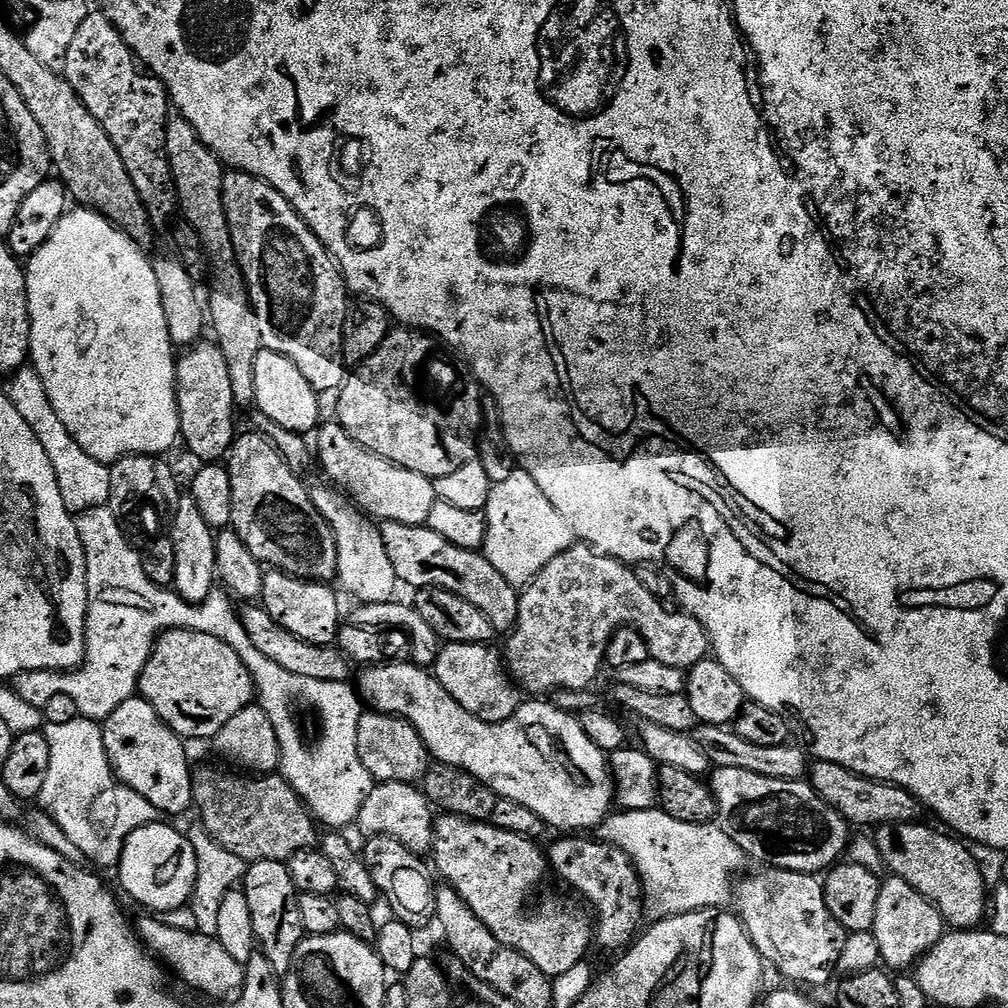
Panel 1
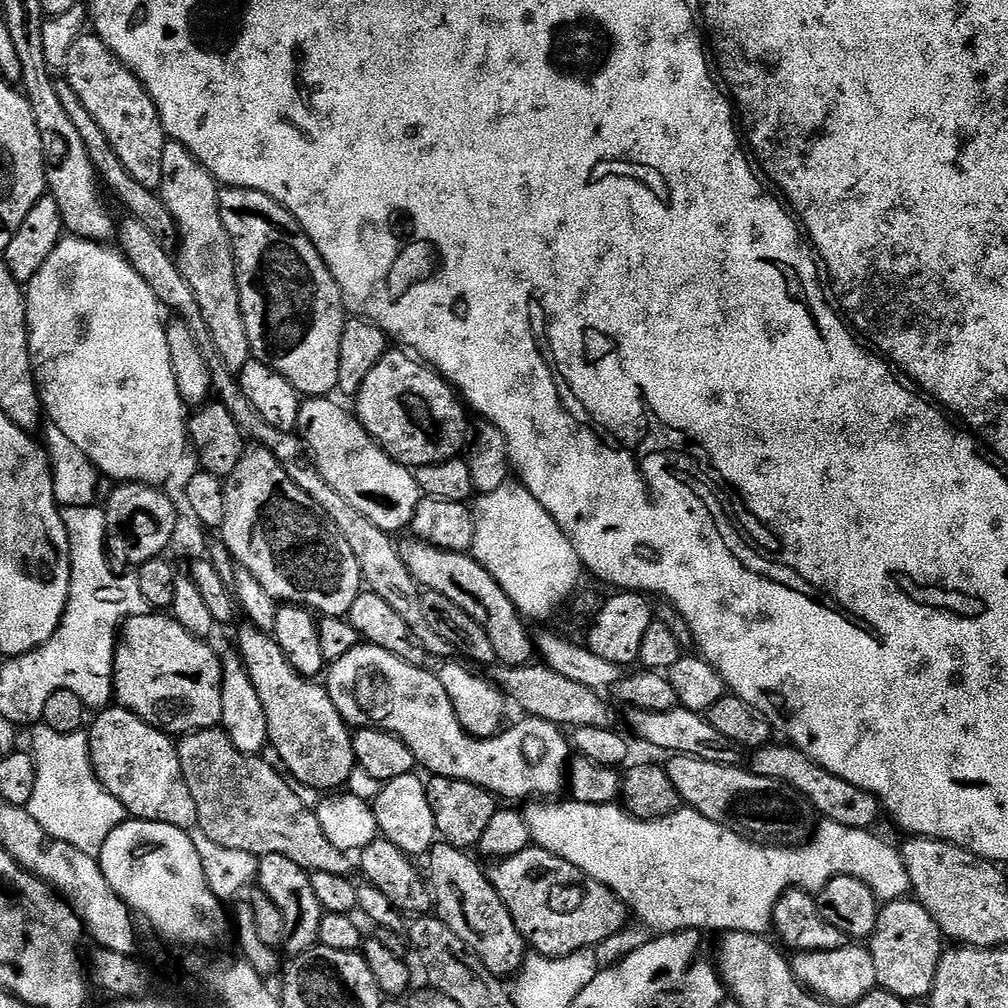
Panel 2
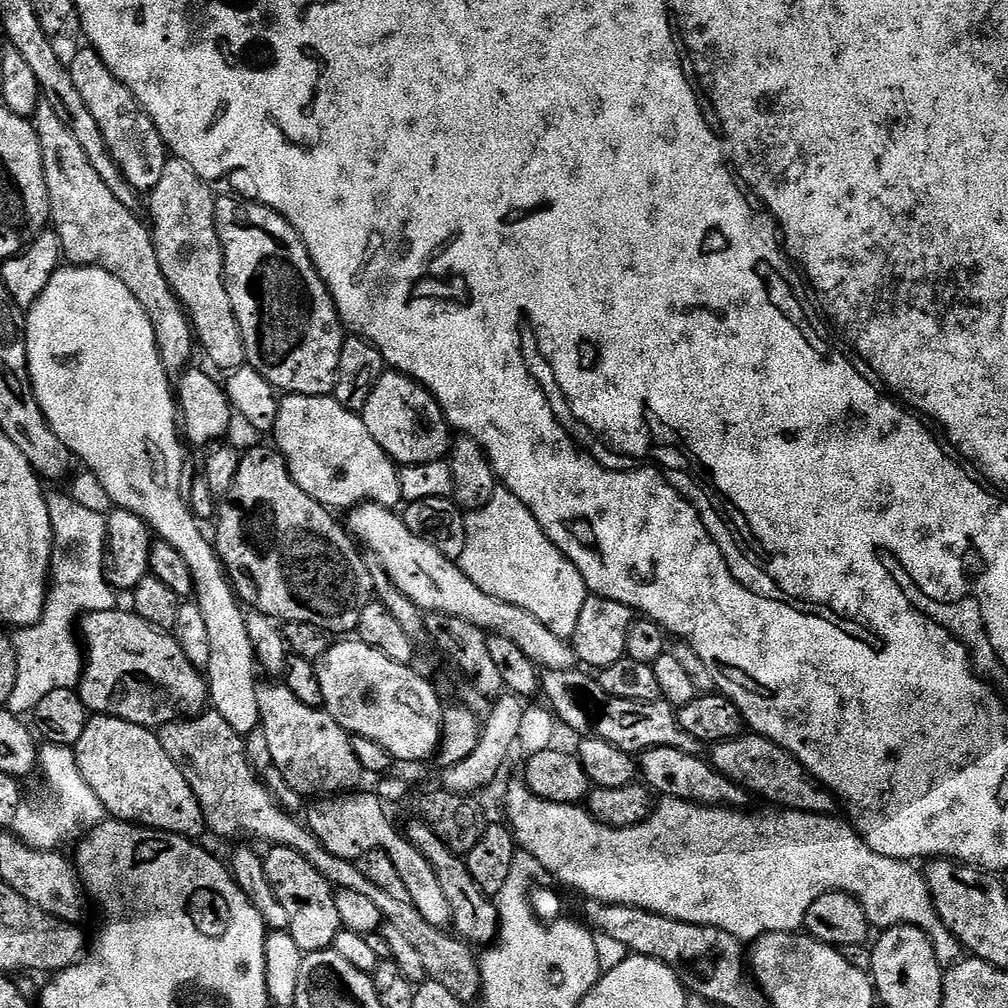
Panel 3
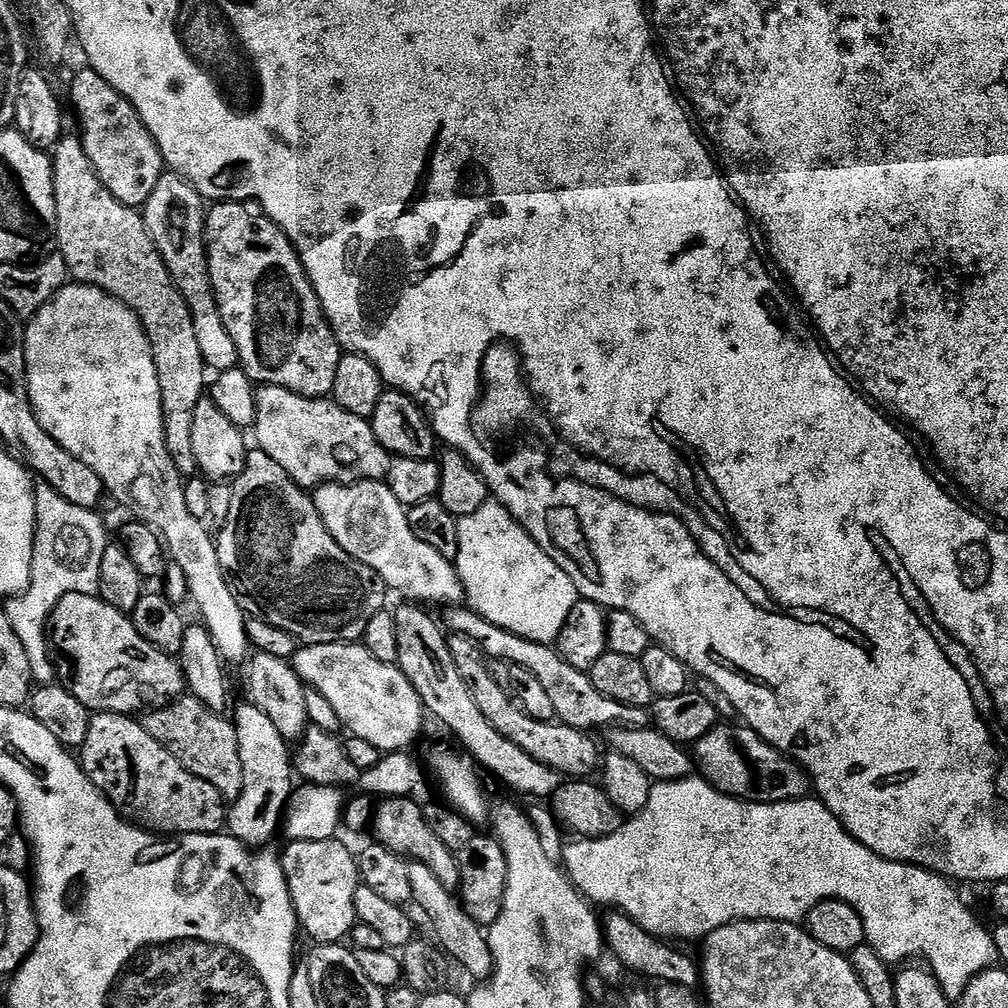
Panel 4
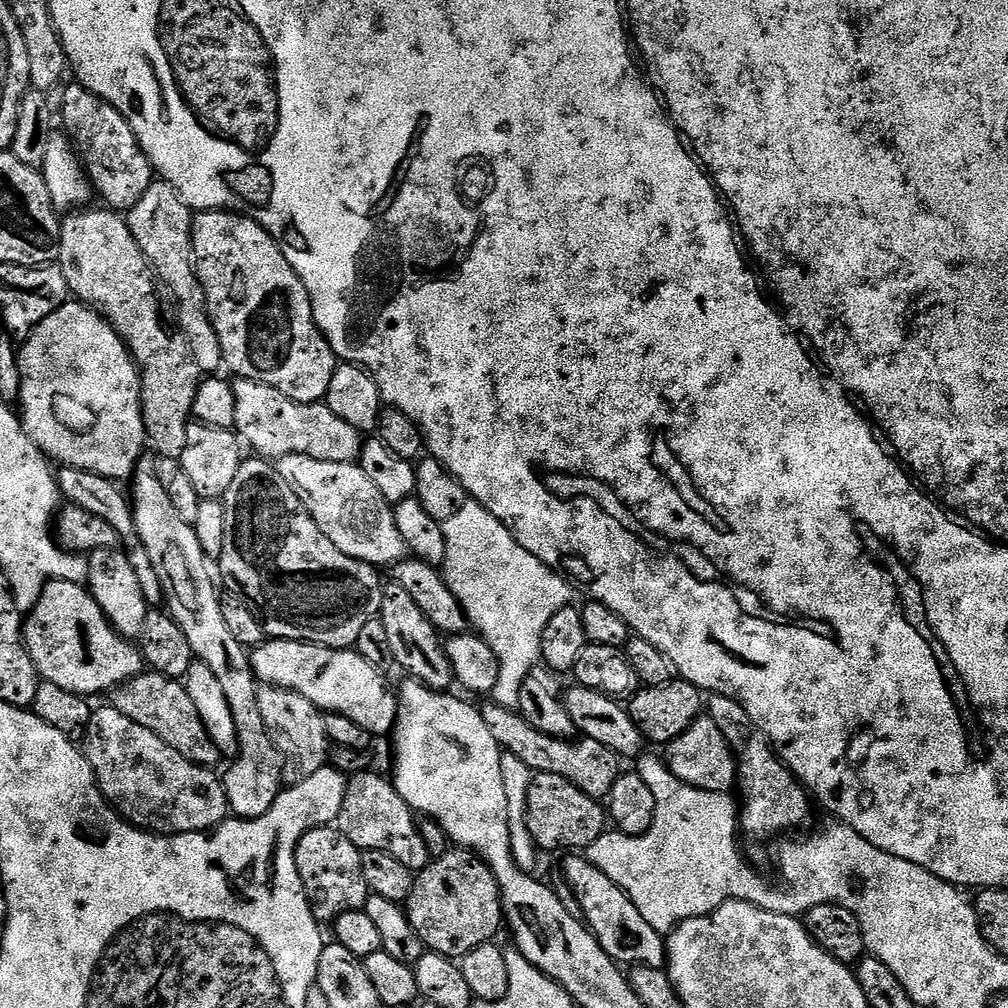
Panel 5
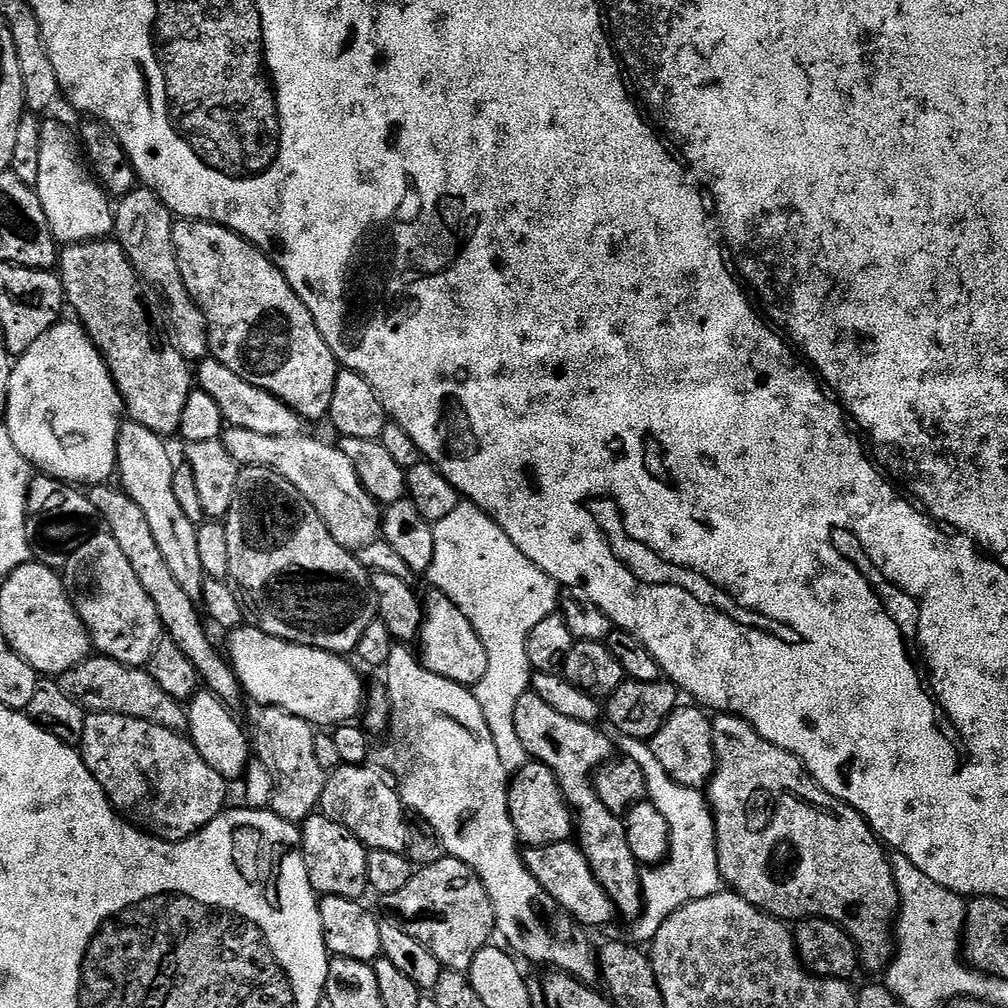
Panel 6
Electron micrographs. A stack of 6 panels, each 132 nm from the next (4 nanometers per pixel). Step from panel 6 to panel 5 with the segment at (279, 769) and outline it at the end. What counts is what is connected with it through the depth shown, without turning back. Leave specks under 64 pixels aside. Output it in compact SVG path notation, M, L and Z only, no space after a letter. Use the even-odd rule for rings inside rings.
M264 686L259 689L257 696L265 728L283 756L283 783L295 786L306 782L310 774L329 763L330 741L326 734L325 713L314 706L310 698L289 688Z

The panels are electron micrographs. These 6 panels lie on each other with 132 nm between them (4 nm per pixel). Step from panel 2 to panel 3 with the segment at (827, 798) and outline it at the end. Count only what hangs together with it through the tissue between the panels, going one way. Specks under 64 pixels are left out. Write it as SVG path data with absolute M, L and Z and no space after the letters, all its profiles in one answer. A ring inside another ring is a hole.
M741 734L732 740L722 740L711 745L710 763L713 768L732 777L737 784L761 792L776 806L783 806L797 812L818 812L832 814L837 810L837 797L832 789L812 776L800 761L780 748L774 741L759 734Z

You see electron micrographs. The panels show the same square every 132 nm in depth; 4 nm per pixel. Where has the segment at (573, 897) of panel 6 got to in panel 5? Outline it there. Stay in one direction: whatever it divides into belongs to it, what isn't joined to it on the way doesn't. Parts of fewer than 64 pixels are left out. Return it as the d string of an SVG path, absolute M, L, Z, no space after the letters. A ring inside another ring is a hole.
M570 854L564 862L566 880L576 898L581 902L582 918L602 949L622 966L663 969L667 965L665 937L656 932L637 907L612 879L590 863L587 857Z

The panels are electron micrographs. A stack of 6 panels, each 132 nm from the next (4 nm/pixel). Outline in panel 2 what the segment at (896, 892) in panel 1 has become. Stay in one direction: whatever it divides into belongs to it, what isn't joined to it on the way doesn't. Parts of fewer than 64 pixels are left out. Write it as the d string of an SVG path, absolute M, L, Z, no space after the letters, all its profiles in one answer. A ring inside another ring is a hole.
M915 899L890 900L881 907L870 937L870 951L874 958L876 982L881 989L893 992L905 1002L931 997L938 962L946 951L946 944L934 918Z

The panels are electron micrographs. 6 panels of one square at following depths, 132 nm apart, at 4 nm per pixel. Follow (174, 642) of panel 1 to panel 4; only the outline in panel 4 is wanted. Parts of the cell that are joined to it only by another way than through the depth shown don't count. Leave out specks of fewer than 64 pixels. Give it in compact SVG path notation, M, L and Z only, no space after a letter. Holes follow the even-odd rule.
M71 592L62 597L52 612L50 651L59 683L93 714L140 714L171 704L186 692L179 663L169 653L146 642L131 619L99 595Z

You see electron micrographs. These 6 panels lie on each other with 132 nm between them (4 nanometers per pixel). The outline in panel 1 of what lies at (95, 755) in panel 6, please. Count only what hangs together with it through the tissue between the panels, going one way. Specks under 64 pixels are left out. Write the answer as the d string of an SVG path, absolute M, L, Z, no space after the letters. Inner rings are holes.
M133 698L126 702L122 702L122 706L118 706L118 710L114 710L114 714L110 714L107 720L103 721L102 727L104 731L105 752L108 755L109 762L112 764L112 771L115 773L116 779L118 779L120 783L129 787L130 790L134 790L136 794L140 794L142 798L146 798L150 806L154 806L160 814L169 812L170 815L176 816L179 812L184 812L187 808L191 809L193 807L192 778L194 775L194 768L193 765L188 765L188 752L184 749L184 747L186 747L185 741L177 736L173 728L166 727L162 722L162 718L154 710L154 706L151 702L143 698Z

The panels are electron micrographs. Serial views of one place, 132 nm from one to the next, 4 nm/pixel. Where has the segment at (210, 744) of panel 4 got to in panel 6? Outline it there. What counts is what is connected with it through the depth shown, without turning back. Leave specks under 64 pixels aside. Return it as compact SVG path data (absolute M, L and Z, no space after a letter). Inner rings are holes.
M93 654L81 664L63 672L58 683L68 695L84 705L88 712L117 712L139 720L149 720L179 733L183 733L188 727L185 705L162 690L151 671L143 667L125 666L108 656Z

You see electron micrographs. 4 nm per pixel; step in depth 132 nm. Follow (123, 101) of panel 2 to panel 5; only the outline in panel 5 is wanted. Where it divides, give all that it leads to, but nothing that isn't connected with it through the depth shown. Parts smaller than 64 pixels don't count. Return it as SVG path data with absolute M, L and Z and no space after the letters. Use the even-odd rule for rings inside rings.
M73 82L64 92L64 124L93 189L108 203L105 205L112 210L131 210L154 183L154 169L140 149L128 119L113 104L95 96L83 84Z

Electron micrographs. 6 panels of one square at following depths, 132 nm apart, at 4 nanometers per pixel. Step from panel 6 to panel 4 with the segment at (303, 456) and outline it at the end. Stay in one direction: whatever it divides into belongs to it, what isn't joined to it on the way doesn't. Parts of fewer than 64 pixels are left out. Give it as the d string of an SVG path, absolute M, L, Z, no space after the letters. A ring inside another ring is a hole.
M359 480L356 484L321 484L311 493L326 530L359 562L370 566L392 588L409 601L439 606L456 606L465 599L460 575L453 561L442 558L434 546L426 546L414 530L410 530L408 508L394 498L387 483Z

